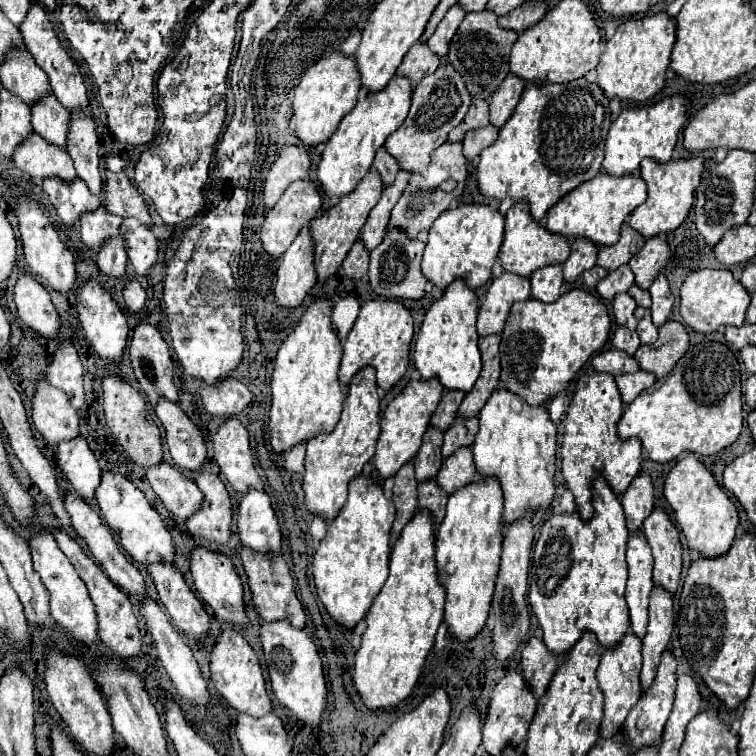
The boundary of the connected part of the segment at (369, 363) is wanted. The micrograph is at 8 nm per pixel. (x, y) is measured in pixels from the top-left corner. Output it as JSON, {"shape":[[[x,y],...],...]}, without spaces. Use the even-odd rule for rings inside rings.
{"shape":[[[366,301],[360,309],[360,315],[348,333],[348,339],[342,343],[344,355],[338,371],[342,385],[350,385],[352,375],[364,367],[376,369],[378,387],[390,391],[406,373],[410,361],[410,343],[414,335],[414,323],[410,311],[400,301]]]}

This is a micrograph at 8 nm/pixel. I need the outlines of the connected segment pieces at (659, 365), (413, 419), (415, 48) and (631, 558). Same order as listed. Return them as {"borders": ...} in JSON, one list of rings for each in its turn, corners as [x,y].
{"borders":[[[[666,321],[660,327],[660,337],[652,345],[642,345],[634,359],[638,361],[642,371],[654,373],[656,379],[662,379],[668,375],[678,359],[688,351],[690,341],[688,341],[688,331],[682,323],[678,321]]],[[[428,379],[428,381],[408,383],[404,387],[404,391],[396,399],[390,401],[386,411],[382,413],[382,421],[380,421],[382,431],[380,431],[376,455],[374,455],[374,467],[380,475],[380,479],[394,477],[402,465],[406,465],[408,461],[414,459],[414,455],[418,453],[418,449],[422,445],[422,435],[428,429],[430,417],[436,411],[436,405],[440,403],[442,391],[444,389],[440,383],[436,383],[436,379]]],[[[416,43],[412,45],[412,49],[406,53],[404,61],[400,63],[400,69],[396,71],[398,77],[408,77],[412,89],[422,81],[422,77],[426,77],[428,73],[434,73],[438,69],[440,61],[438,57],[428,49],[428,45],[424,43]]],[[[642,531],[630,533],[626,561],[628,561],[626,601],[630,607],[630,619],[632,619],[630,631],[636,637],[644,639],[644,633],[648,627],[648,597],[654,583],[652,583],[652,553],[648,549],[648,543]]]]}

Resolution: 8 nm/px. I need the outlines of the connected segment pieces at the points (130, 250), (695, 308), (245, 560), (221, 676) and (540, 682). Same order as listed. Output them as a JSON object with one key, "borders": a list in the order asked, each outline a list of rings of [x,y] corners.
{"borders":[[[[128,217],[128,219],[122,219],[120,235],[126,241],[126,253],[134,271],[138,275],[146,275],[158,255],[158,241],[154,233],[142,221]]],[[[700,269],[690,273],[680,287],[680,297],[680,315],[696,333],[714,333],[724,325],[744,325],[744,313],[750,305],[750,293],[742,289],[740,281],[736,281],[728,269]]],[[[246,545],[238,547],[244,571],[248,575],[248,587],[252,593],[252,603],[256,613],[264,619],[264,621],[280,621],[286,619],[292,627],[302,629],[304,621],[306,621],[306,613],[302,609],[302,603],[296,597],[294,591],[294,579],[290,575],[290,569],[284,561],[284,557],[276,555],[276,553],[256,553],[252,549],[246,549]]],[[[226,629],[216,637],[212,655],[210,655],[210,679],[214,689],[228,701],[236,711],[246,711],[252,717],[262,717],[272,711],[272,701],[266,693],[266,683],[262,677],[262,669],[256,653],[248,645],[248,641],[236,633],[234,629]]],[[[532,637],[526,643],[526,647],[522,651],[520,671],[522,671],[526,685],[536,695],[536,699],[540,699],[546,693],[550,679],[556,671],[556,663],[558,663],[558,657],[552,657],[552,653],[548,651],[548,647],[544,645],[542,639]]]]}

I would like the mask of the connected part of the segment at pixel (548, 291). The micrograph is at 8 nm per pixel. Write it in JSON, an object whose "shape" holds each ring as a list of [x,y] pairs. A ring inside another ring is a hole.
{"shape":[[[552,265],[552,267],[544,267],[538,269],[536,273],[532,273],[530,277],[532,283],[532,297],[544,303],[554,303],[560,297],[560,289],[562,289],[562,267],[560,265]]]}

